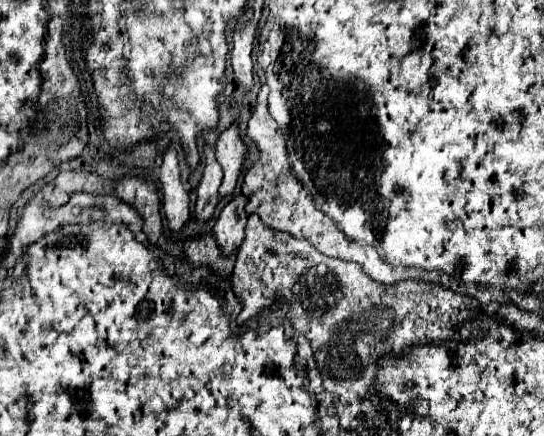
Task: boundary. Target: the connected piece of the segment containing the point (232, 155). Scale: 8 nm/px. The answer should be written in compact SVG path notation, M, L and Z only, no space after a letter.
M233 123L227 131L221 133L215 147L215 155L219 165L223 167L223 183L237 183L243 161L247 157L247 147L239 137L237 123Z

